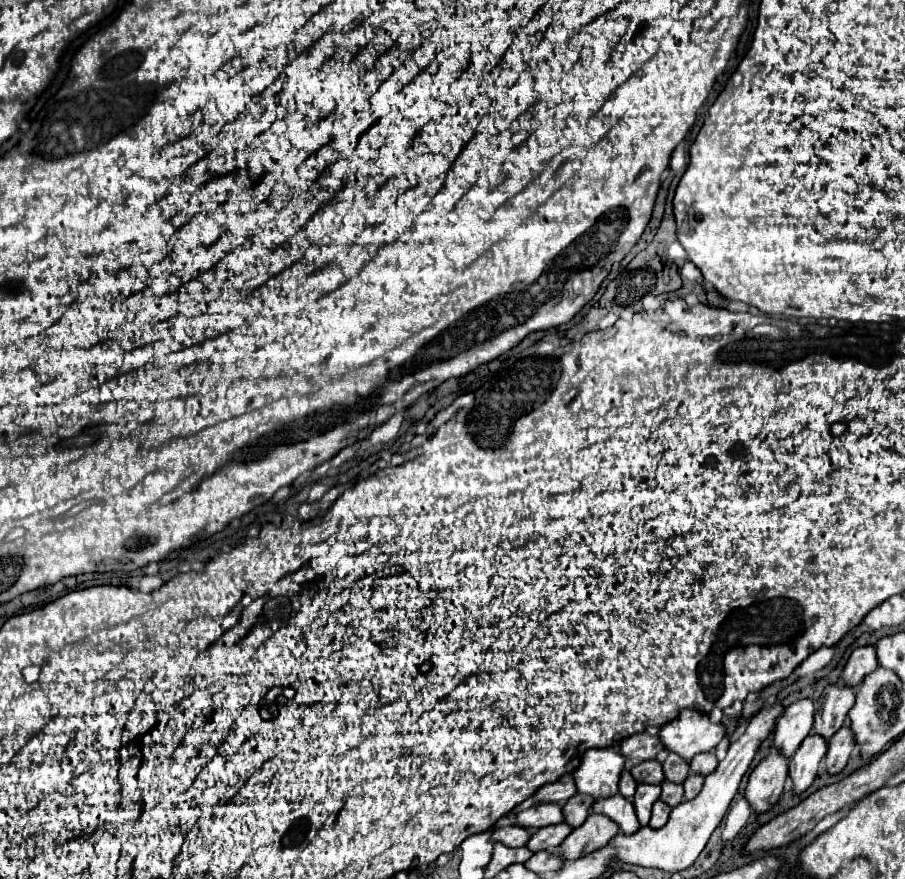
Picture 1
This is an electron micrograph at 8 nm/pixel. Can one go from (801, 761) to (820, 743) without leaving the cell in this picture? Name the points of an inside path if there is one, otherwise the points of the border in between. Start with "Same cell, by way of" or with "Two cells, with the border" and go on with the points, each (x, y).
Same cell, by way of (811, 754)

